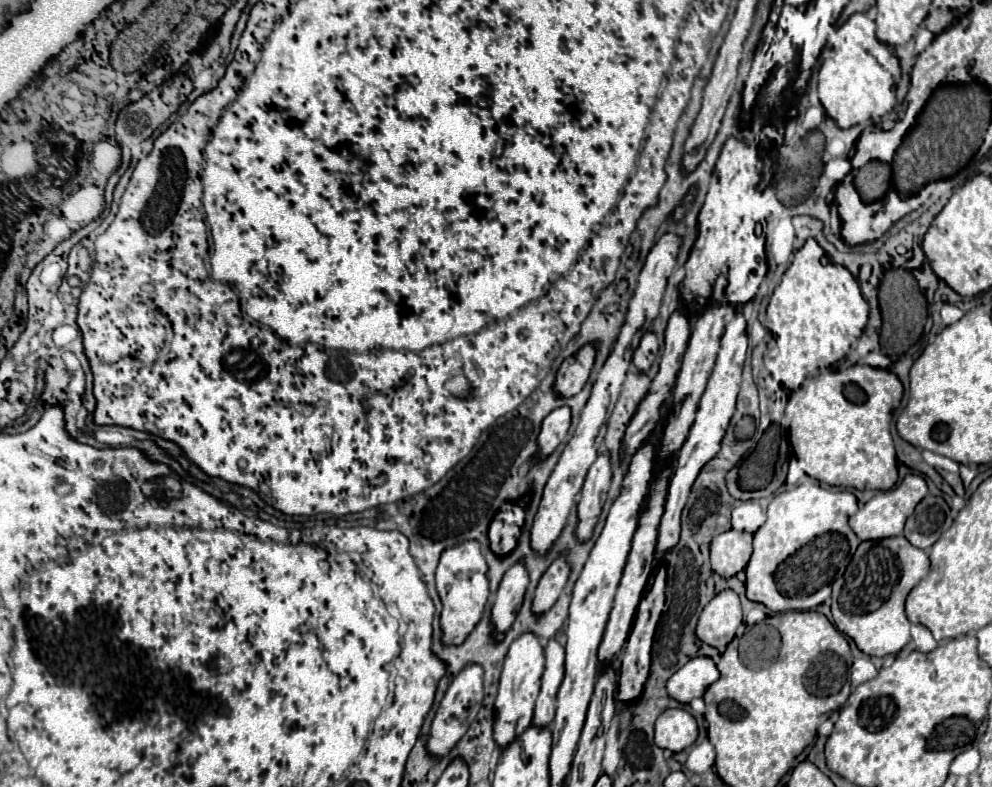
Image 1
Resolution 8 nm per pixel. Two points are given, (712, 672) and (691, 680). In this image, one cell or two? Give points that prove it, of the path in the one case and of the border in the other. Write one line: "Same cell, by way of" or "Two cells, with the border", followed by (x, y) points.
Same cell, by way of (701, 674)

